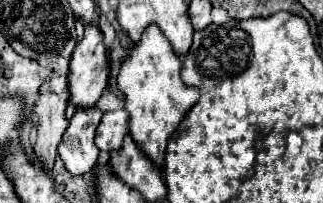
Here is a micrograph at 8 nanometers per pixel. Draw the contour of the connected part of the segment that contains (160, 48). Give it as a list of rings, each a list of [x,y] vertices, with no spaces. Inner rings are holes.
[[[151,25],[143,31],[141,41],[129,51],[129,59],[125,59],[117,77],[119,91],[125,95],[125,109],[129,111],[129,135],[159,169],[163,169],[165,163],[169,137],[175,133],[187,111],[199,101],[199,89],[187,87],[181,81],[179,71],[179,55],[175,55],[159,27]]]

